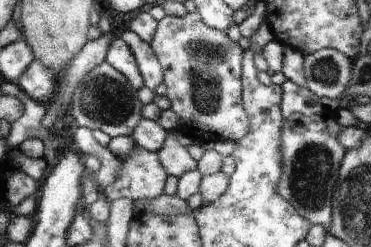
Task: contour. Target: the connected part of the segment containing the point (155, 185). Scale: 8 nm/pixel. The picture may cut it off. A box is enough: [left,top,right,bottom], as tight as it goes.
[101,144,169,202]

